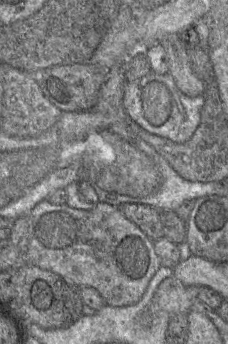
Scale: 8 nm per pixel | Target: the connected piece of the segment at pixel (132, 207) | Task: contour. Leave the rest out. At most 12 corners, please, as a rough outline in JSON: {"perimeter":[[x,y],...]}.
{"perimeter":[[141,203],[120,212],[152,241],[164,237],[161,212]]}

